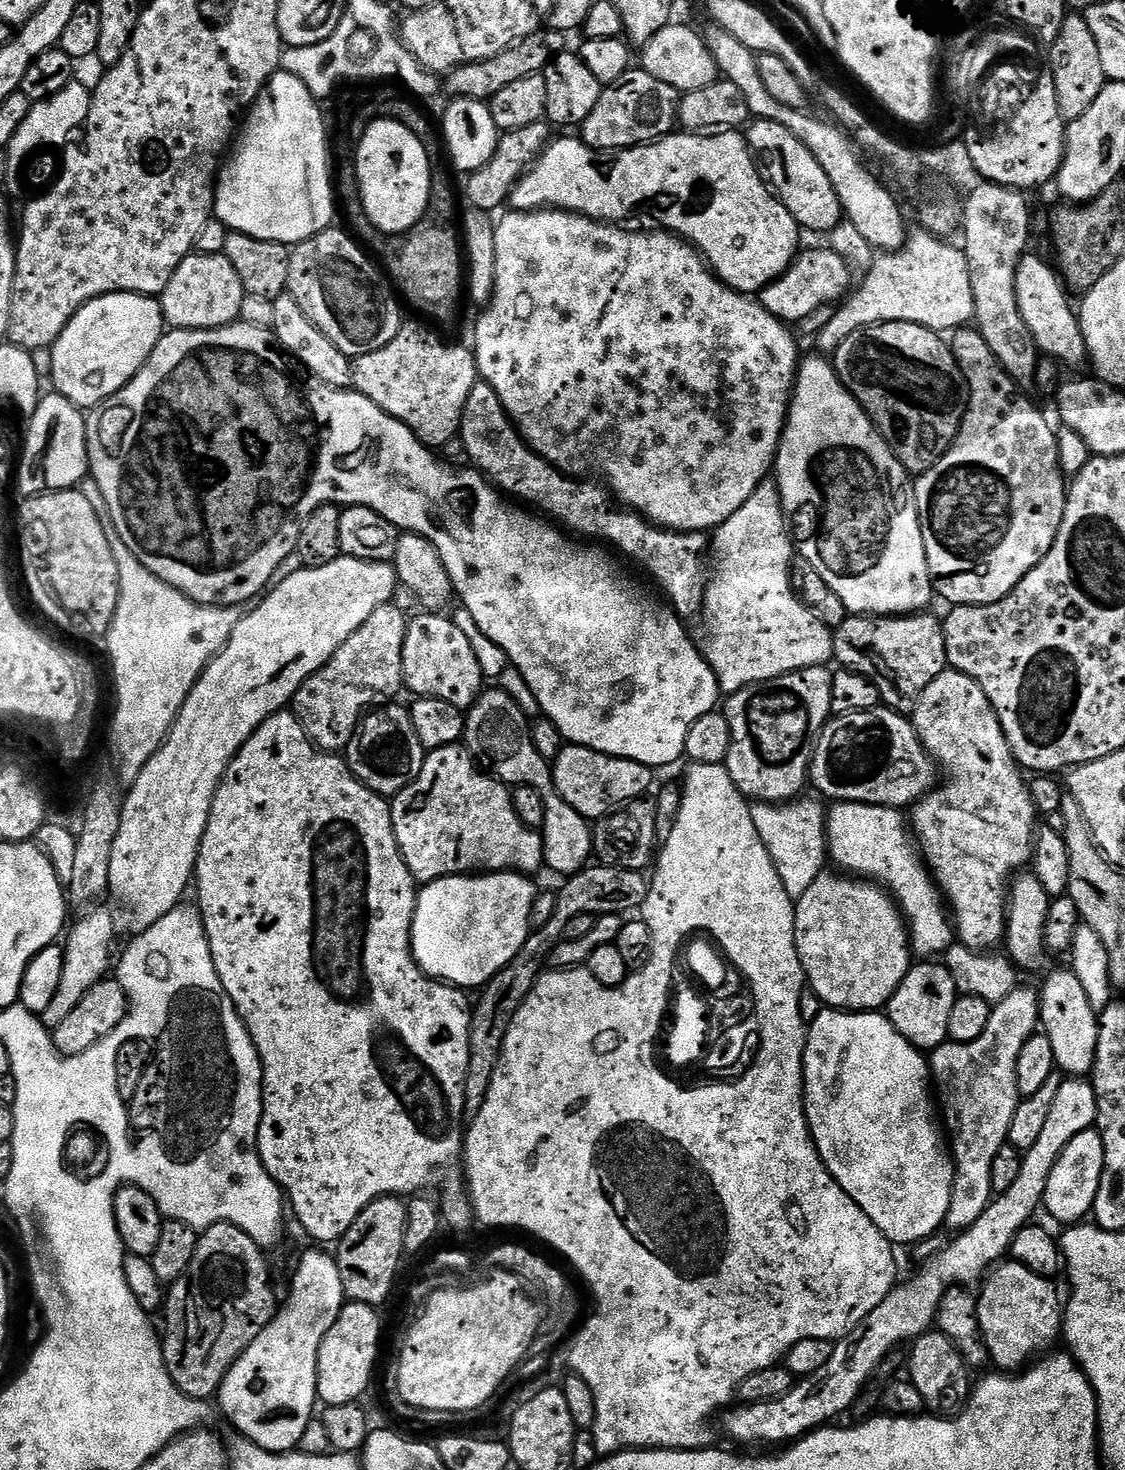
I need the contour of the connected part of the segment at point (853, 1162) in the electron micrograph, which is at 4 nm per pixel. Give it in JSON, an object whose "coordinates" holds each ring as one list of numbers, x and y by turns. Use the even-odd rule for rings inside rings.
{"coordinates":[[822,1010,808,1028,808,1041,804,1047,804,1113,808,1119,808,1131,812,1133,812,1141,816,1144,822,1162,831,1174,854,1198,854,1202,882,1230,884,1237,893,1245,909,1244,915,1246,929,1236,935,1236,945,1227,950,1210,950,1194,954,1186,956,1166,941,1121,938,1119,938,1108,930,1091,930,1064,925,1053,908,1041,896,1027,888,1021,887,1015,879,1011,850,1012,847,1010]]}

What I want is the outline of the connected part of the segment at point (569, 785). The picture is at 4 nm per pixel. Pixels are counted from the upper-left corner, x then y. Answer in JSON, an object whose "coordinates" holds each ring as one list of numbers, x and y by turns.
{"coordinates":[[565,743,550,767,556,793,589,822,601,820,613,808,647,797,653,791,653,769,647,768,642,762,621,756,607,756,604,752,581,744]]}

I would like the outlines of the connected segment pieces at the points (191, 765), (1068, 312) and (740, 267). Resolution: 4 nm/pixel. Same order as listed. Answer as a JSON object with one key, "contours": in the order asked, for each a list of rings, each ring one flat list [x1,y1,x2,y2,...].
{"contours":[[[341,554,337,560,326,566,318,566,317,568,300,567,294,574,290,574,290,578,286,578,286,582,282,582,282,586,271,589,255,605,257,608,253,612,249,611,245,614,238,622,238,626,234,626,230,638,224,643,224,649,210,661,200,679,197,680,196,685,190,690,178,718,168,731,168,737,164,740,163,746,150,758,150,762,146,762,146,766,140,771,138,778,131,781,129,788,132,789,129,790,128,796,126,792,120,805,118,836,114,838,114,850,110,854,108,892,128,911,128,924,133,928,133,933,145,932,150,926,154,926,154,922,158,922,158,918,170,914,170,910,174,910,185,899,184,891,187,888,189,891,196,875,196,859,200,853,202,834,206,830,210,818,214,794,218,790,220,780,226,774,230,762,236,757,241,746,260,729,262,722,266,722,275,712,285,711,291,705,293,696,306,682,306,678,314,675,336,653,338,646,342,646,342,642,346,642,346,638,350,638,350,634,354,634,354,630,358,630,362,626,362,622,366,622,366,618,370,618,370,614,374,614,374,610,378,610,378,606,392,603,392,596,396,593,397,587,396,570,391,563,366,562]],[[1025,252,1016,267,1016,297,1022,322,1026,322,1037,349,1045,357,1056,361,1060,366,1085,363,1088,351,1082,338,1077,309,1068,301,1070,293,1059,273,1050,264,1048,266,1042,257,1035,256,1034,252]],[[716,130,711,134,669,134,660,140,655,140,653,144,640,144,637,148,624,148,620,152,611,154,606,152,596,152,590,146,586,146,583,140,564,136,553,139,548,147,540,153,535,164,528,169,528,173,514,186,514,190,508,196,508,204,517,212,535,212,542,208,555,208,562,212,576,212,579,216,588,216,591,220,601,222,628,222,631,216,649,216,652,220,657,220,661,229,667,230,680,237,681,240,692,245,697,252,701,253,711,271,728,288,735,292,745,294,758,294,770,282,779,278,801,251,800,235,802,229,797,224,796,219,782,206,782,202,777,198,771,187,766,183,761,169,758,167,757,157,752,155,748,141,739,131,736,130]]]}

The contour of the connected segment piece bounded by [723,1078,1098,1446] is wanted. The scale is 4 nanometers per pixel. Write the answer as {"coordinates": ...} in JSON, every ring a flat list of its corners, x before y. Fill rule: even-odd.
{"coordinates":[[1061,1079,1058,1094,1054,1098,1054,1103,1048,1119,1044,1123,1041,1136,1035,1140,1034,1146,1030,1146,1030,1150,1022,1155,1022,1171,1014,1181,1014,1186,1010,1186,1010,1190,999,1193,982,1214,982,1218,978,1218,978,1222,974,1222,974,1226,963,1229,957,1235,960,1236,957,1240,953,1239,936,1256,923,1261,919,1265,920,1269,917,1270,916,1276,910,1277,905,1284,904,1281,897,1283,896,1287,892,1289,892,1293,869,1314,866,1323,858,1325,847,1336,835,1341,830,1354,830,1362,826,1362,826,1366,822,1366,822,1370,803,1377,799,1383,777,1400,729,1407,723,1413,723,1416,725,1415,725,1434,730,1439,737,1440,740,1444,780,1444,779,1446,784,1446,789,1442,799,1440,801,1436,807,1436,809,1432,817,1428,825,1427,829,1422,835,1421,832,1420,835,1416,840,1416,843,1412,845,1415,851,1409,853,1402,860,1396,860,1393,864,1391,868,1381,877,1375,880,1365,891,1357,888,1355,891,1354,892,1347,895,1344,905,1343,904,1345,907,1345,935,1325,936,1310,948,1288,972,1286,976,1279,979,1281,989,1269,999,1265,1009,1255,1018,1230,1022,1230,1025,1224,1035,1217,1032,1215,1035,1214,1036,1208,1038,1212,1038,1209,1044,1203,1046,1182,1050,1182,1050,1170,1054,1170,1054,1162,1058,1162,1062,1150,1066,1150,1066,1146,1070,1146,1070,1141,1073,1138,1078,1138,1078,1134,1082,1134,1087,1128,1095,1125,1097,1114,1098,1098,1087,1079]]}

